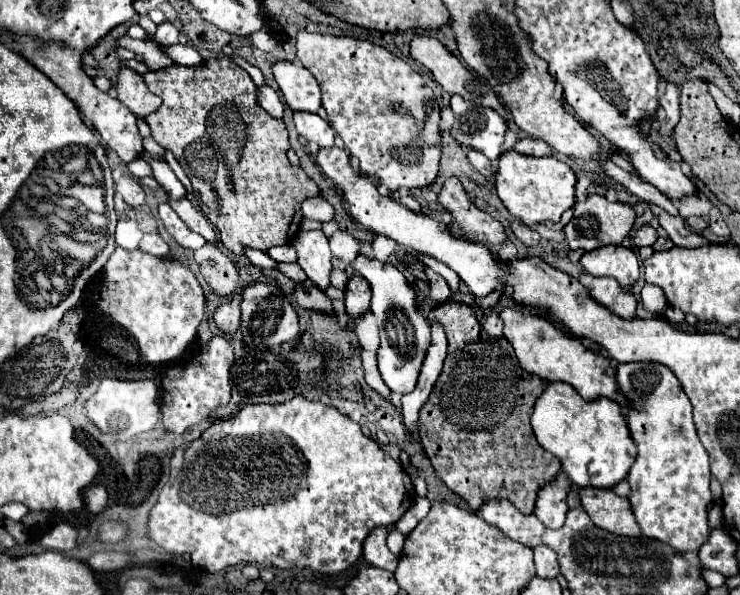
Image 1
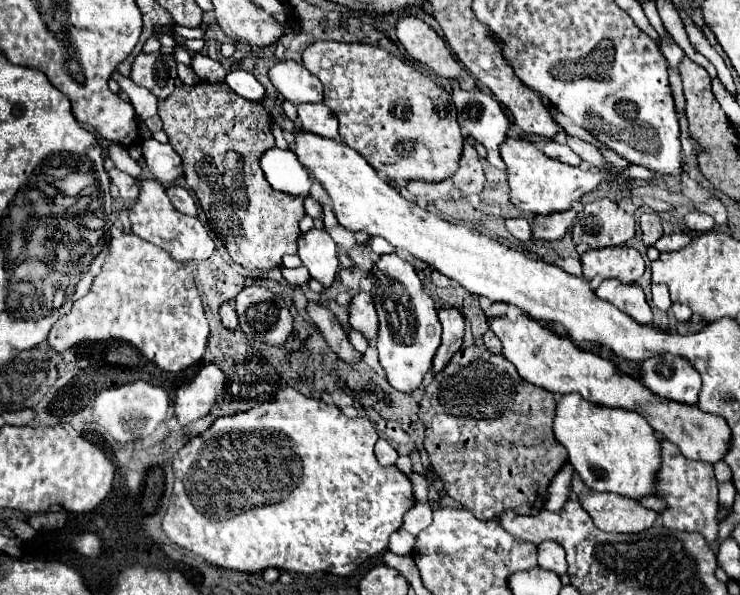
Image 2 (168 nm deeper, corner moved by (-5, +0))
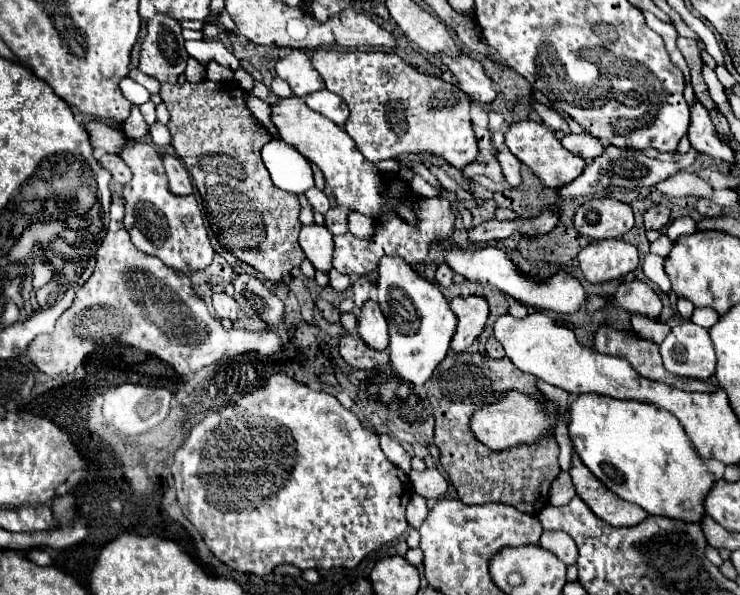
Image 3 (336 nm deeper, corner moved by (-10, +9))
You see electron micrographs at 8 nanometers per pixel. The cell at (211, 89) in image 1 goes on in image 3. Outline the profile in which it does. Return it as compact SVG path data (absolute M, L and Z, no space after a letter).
M204 80L198 84L164 84L160 96L170 112L166 126L172 136L172 150L184 162L202 196L204 212L214 236L230 254L256 268L268 282L282 282L306 258L298 244L298 232L302 228L298 220L300 202L294 194L280 192L280 188L272 184L268 170L260 160L260 148L272 140L272 136L256 124L256 118L244 104L244 92L232 82L212 84L210 80Z

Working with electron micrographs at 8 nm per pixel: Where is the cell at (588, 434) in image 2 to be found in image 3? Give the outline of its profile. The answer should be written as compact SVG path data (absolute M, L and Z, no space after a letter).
M582 394L570 406L568 430L574 450L590 468L590 472L622 500L638 504L648 514L668 516L674 520L684 520L688 524L700 524L706 516L704 500L712 490L712 484L716 482L714 474L688 440L684 426L680 426L676 416L668 414L664 408L656 408L654 404L638 400L616 400L610 396Z

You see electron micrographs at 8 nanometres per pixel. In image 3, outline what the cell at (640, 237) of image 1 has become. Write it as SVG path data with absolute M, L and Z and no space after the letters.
M660 204L660 206L650 206L644 214L644 226L646 230L664 230L670 222L670 208Z

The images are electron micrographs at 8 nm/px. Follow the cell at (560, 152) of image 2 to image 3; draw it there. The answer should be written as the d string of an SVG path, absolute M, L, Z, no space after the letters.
M588 132L564 136L564 138L562 138L562 146L568 148L572 154L582 156L586 162L602 156L602 154L604 154L604 148L606 148L600 140L596 140L596 138L590 136Z

